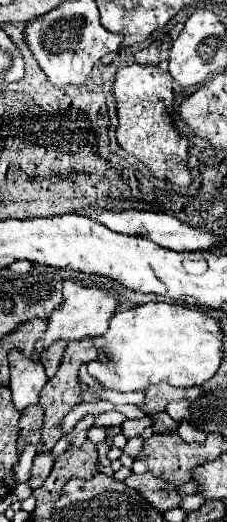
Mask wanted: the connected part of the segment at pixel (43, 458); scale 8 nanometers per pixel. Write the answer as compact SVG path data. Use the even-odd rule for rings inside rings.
M37 453L33 459L33 469L31 469L31 489L41 487L41 483L49 477L49 471L53 469L55 457L53 453Z

